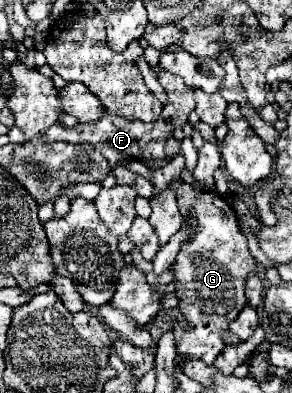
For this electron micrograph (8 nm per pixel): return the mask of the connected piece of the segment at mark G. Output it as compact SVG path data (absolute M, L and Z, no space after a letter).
M180 178L172 180L168 188L176 192L178 208L184 222L188 222L190 218L196 220L194 236L182 244L174 264L170 266L174 274L174 294L180 300L178 310L190 326L188 330L184 330L178 320L174 320L178 352L176 362L198 358L206 364L212 364L226 346L222 336L228 332L230 322L234 322L246 306L246 280L250 274L258 274L258 262L250 254L248 242L240 232L236 212L224 196L220 196L218 192L196 190Z

